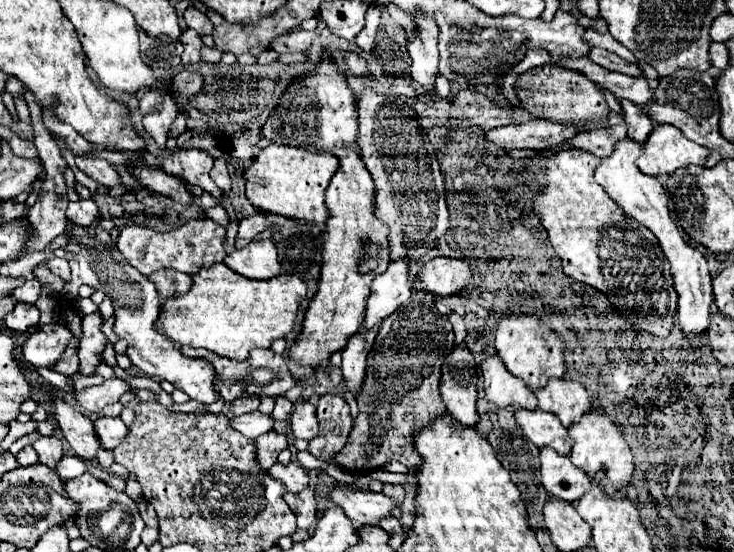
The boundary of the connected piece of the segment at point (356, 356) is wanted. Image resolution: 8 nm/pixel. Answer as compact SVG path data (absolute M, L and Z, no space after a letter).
M378 325L374 329L362 329L350 337L342 351L342 373L344 373L344 383L348 385L350 391L358 393L362 387L362 379L366 375L366 355L372 349L374 337L378 333Z

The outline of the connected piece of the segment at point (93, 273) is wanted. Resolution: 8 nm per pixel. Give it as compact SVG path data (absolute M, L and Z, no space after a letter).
M70 225L70 243L64 247L68 251L66 259L70 261L72 269L72 279L70 283L88 283L94 289L100 287L100 291L112 299L116 321L114 321L114 331L118 337L128 341L128 357L130 361L146 375L150 377L160 377L170 381L176 389L182 389L188 393L190 399L200 401L204 405L210 405L222 397L218 397L218 391L214 389L214 365L206 359L194 359L182 355L170 339L162 335L162 331L156 327L156 321L160 317L160 301L154 283L138 273L120 253L118 249L112 251L98 243L96 239L88 239L86 227Z

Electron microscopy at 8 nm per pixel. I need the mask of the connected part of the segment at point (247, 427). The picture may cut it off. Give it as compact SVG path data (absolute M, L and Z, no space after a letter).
M250 411L250 413L244 413L236 419L232 419L230 425L234 429L238 429L242 435L246 435L250 439L256 439L256 437L264 435L266 431L270 431L274 427L274 417L264 415L260 411Z

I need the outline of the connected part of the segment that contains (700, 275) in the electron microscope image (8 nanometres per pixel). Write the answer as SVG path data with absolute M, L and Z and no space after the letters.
M630 137L620 139L614 145L614 151L602 159L602 163L596 169L596 181L604 187L604 191L638 223L646 225L660 241L660 247L666 255L666 259L672 265L672 277L674 277L674 289L678 291L678 327L686 335L700 335L708 327L710 317L710 303L712 303L712 277L708 271L706 257L686 239L686 233L682 227L678 227L668 209L668 197L664 187L658 183L656 177L646 175L638 169L636 159L640 153L638 141L630 141Z

